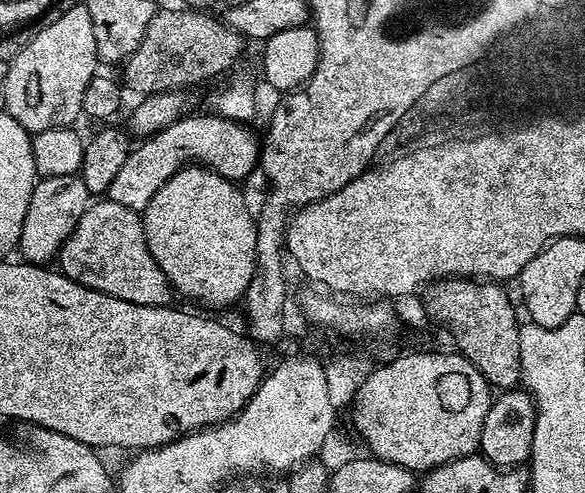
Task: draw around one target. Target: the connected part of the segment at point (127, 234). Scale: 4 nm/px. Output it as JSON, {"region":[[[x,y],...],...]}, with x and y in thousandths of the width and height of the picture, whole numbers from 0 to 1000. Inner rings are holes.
{"region":[[[183,400],[156,410],[150,428],[137,440],[128,469],[123,469],[123,477],[111,487],[109,501],[104,503],[99,519],[101,533],[101,548],[113,562],[137,572],[140,580],[150,580],[152,586],[191,598],[193,604],[214,613],[236,615],[239,621],[284,621],[297,606],[291,570],[274,548],[272,535],[253,505],[241,434]]]}

